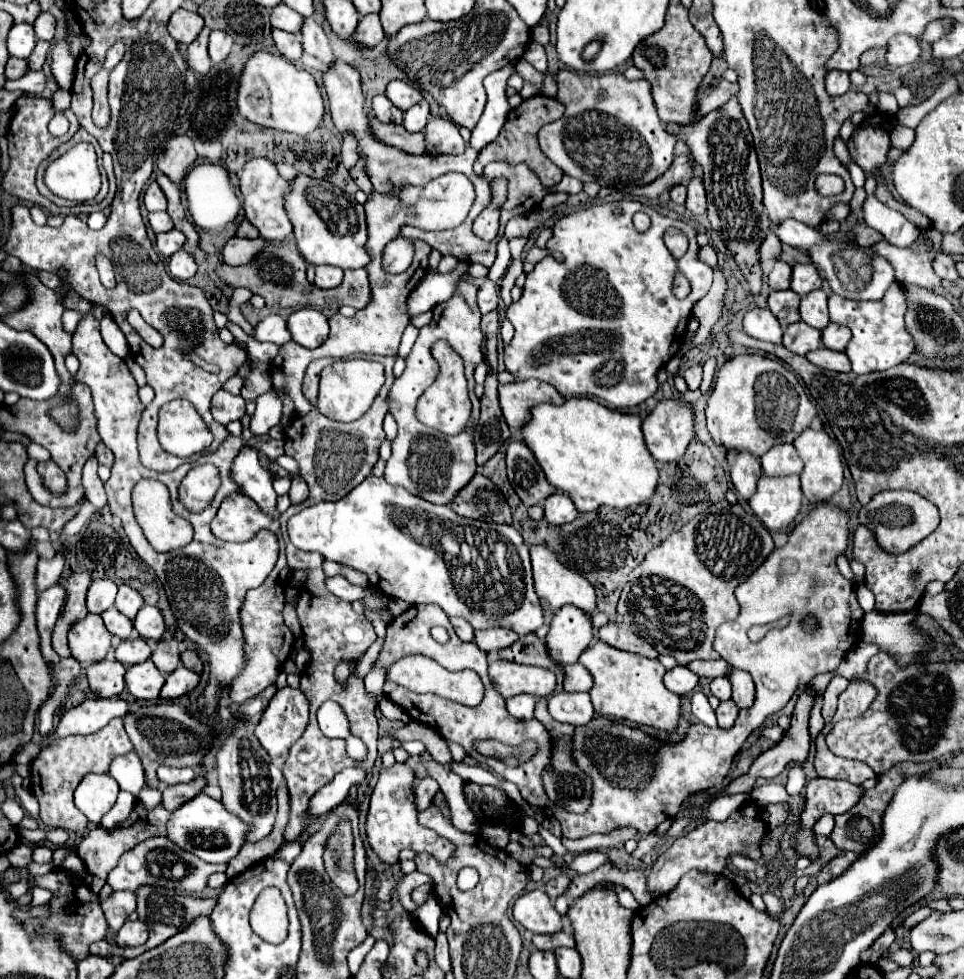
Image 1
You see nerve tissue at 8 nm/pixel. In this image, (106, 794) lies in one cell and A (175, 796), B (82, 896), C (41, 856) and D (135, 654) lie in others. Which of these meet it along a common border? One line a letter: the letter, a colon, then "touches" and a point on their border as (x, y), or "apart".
A: apart
B: apart
C: apart
D: apart

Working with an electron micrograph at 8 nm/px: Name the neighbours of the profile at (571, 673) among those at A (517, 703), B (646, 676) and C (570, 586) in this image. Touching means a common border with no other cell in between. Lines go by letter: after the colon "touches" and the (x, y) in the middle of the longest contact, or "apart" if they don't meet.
A: apart
B: touches (588, 672)
C: apart

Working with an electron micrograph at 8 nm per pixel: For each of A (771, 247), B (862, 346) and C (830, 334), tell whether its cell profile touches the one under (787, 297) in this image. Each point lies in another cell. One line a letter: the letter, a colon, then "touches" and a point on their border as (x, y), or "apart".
A: apart
B: apart
C: apart

